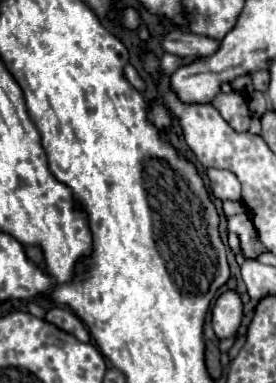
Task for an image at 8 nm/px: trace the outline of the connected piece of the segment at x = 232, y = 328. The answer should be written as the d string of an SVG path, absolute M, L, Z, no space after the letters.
M227 290L223 292L213 310L211 310L211 326L217 334L217 338L231 338L235 336L241 318L243 318L243 302L241 296L235 290Z

